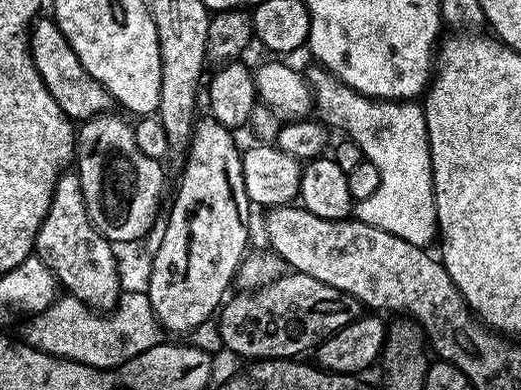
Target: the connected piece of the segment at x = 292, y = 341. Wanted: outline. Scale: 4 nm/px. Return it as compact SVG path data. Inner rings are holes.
M285 273L282 274L280 279L273 280L272 283L267 283L263 287L255 287L252 289L241 289L236 292L238 295L232 299L232 297L226 298L224 300L223 306L220 308L219 316L216 320L217 328L221 334L221 346L227 352L234 351L237 355L242 355L245 361L260 361L263 359L291 359L294 357L301 357L304 351L312 352L316 348L317 344L321 342L322 339L328 339L329 336L335 334L340 327L346 327L349 323L355 322L357 319L361 318L363 314L363 304L352 296L351 293L341 292L337 288L332 288L331 285L317 281L314 277L309 277L305 275L300 275L296 273Z

